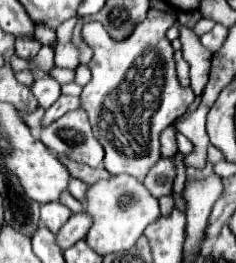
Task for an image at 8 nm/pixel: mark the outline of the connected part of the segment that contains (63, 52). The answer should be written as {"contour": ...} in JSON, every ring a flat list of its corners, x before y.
{"contour":[[66,19,66,23,62,23,56,29,58,35,58,45,56,45,56,67,66,67,66,69,76,69,80,65,78,61,78,49,70,43,70,33,76,25,76,19]]}

